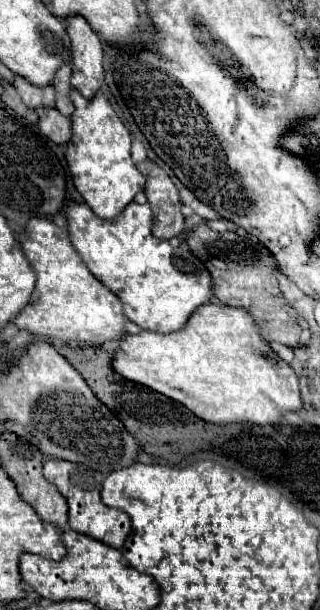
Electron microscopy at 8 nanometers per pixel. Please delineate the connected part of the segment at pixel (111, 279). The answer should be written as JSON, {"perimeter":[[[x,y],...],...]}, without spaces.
{"perimeter":[[[130,202],[126,210],[122,210],[114,220],[102,220],[98,218],[86,204],[70,204],[66,208],[66,220],[68,220],[68,236],[88,270],[108,288],[112,290],[118,300],[122,302],[124,314],[130,322],[138,324],[144,330],[160,332],[160,334],[170,334],[180,330],[190,314],[210,302],[212,298],[212,280],[206,270],[206,266],[192,256],[192,252],[184,246],[172,246],[168,240],[160,240],[152,236],[152,210],[148,204],[136,204]]]}

